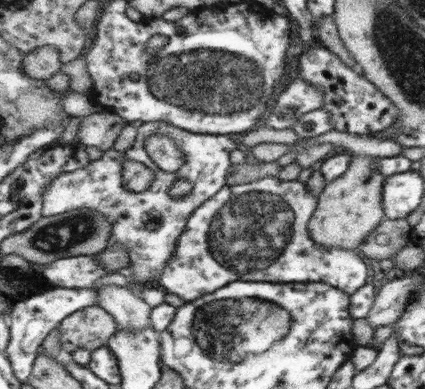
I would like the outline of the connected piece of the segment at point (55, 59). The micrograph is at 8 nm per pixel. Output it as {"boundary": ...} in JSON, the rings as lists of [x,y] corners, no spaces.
{"boundary":[[[44,46],[32,52],[25,53],[22,68],[37,79],[52,78],[62,68],[62,57],[56,46]]]}

